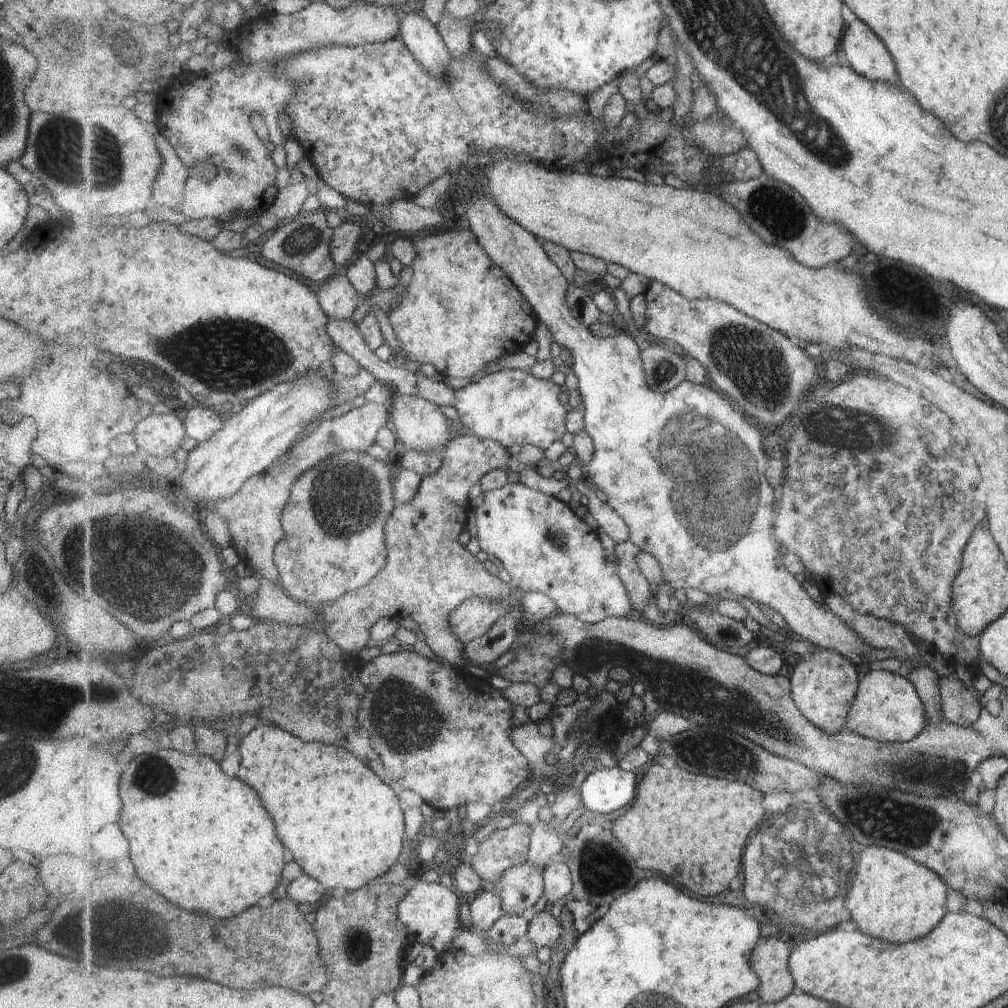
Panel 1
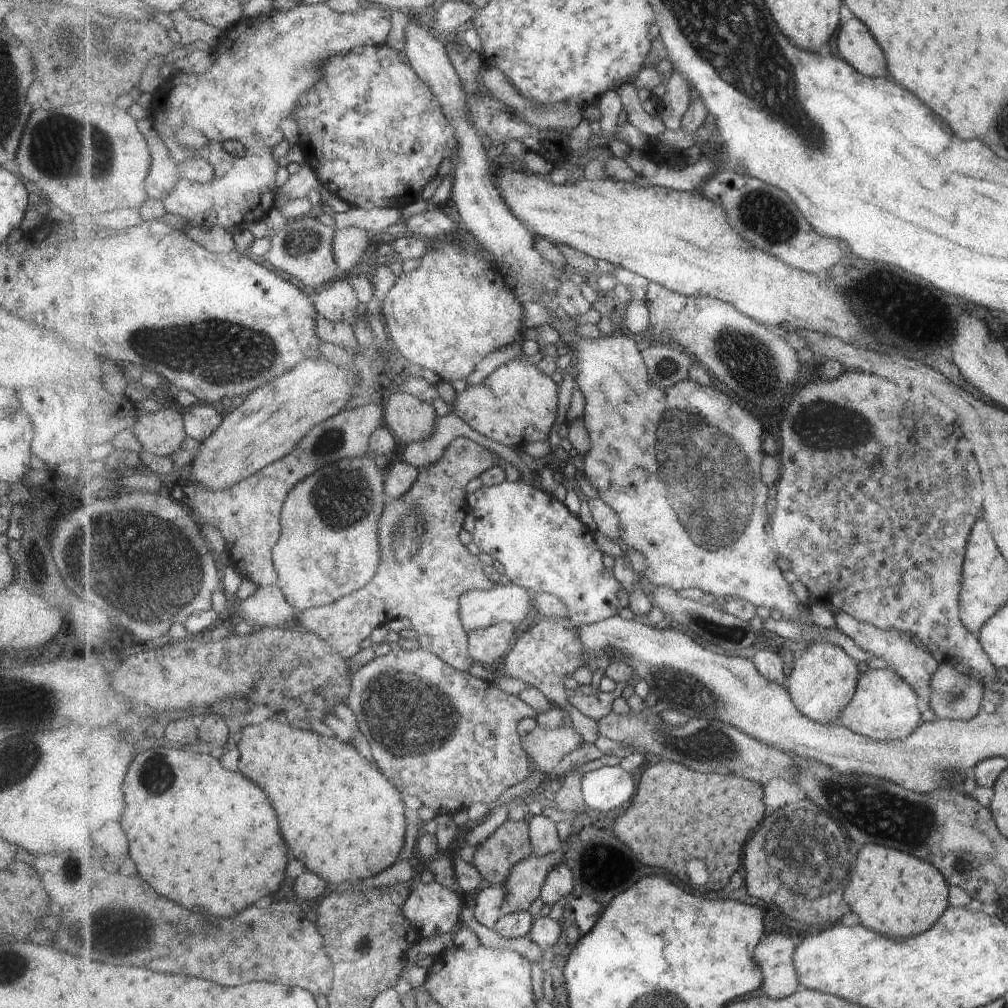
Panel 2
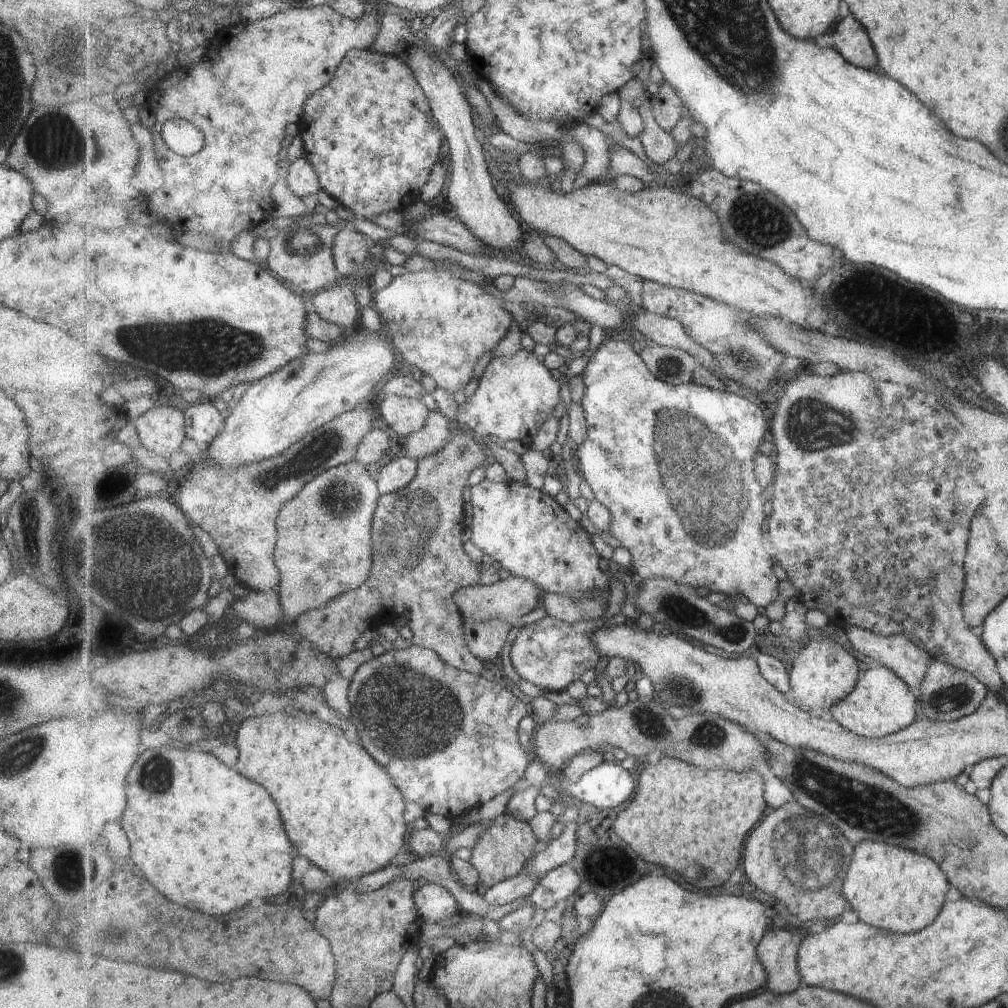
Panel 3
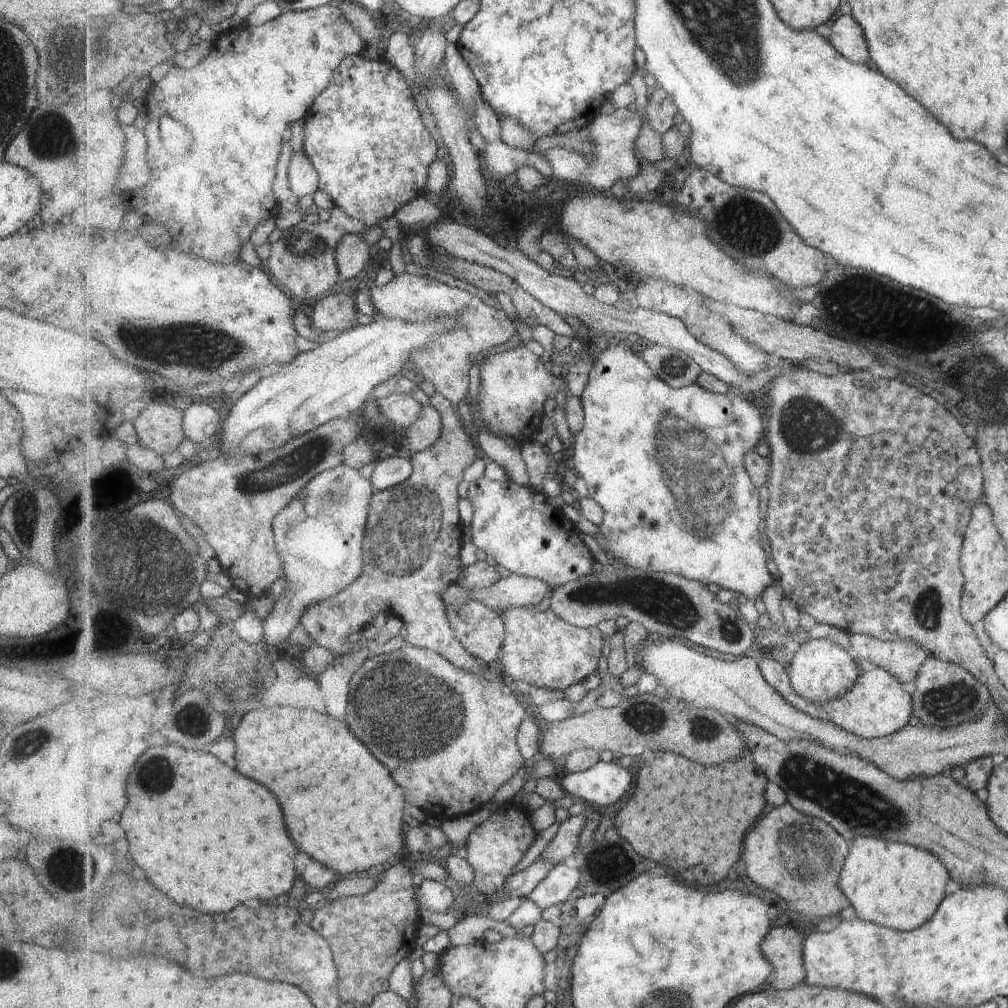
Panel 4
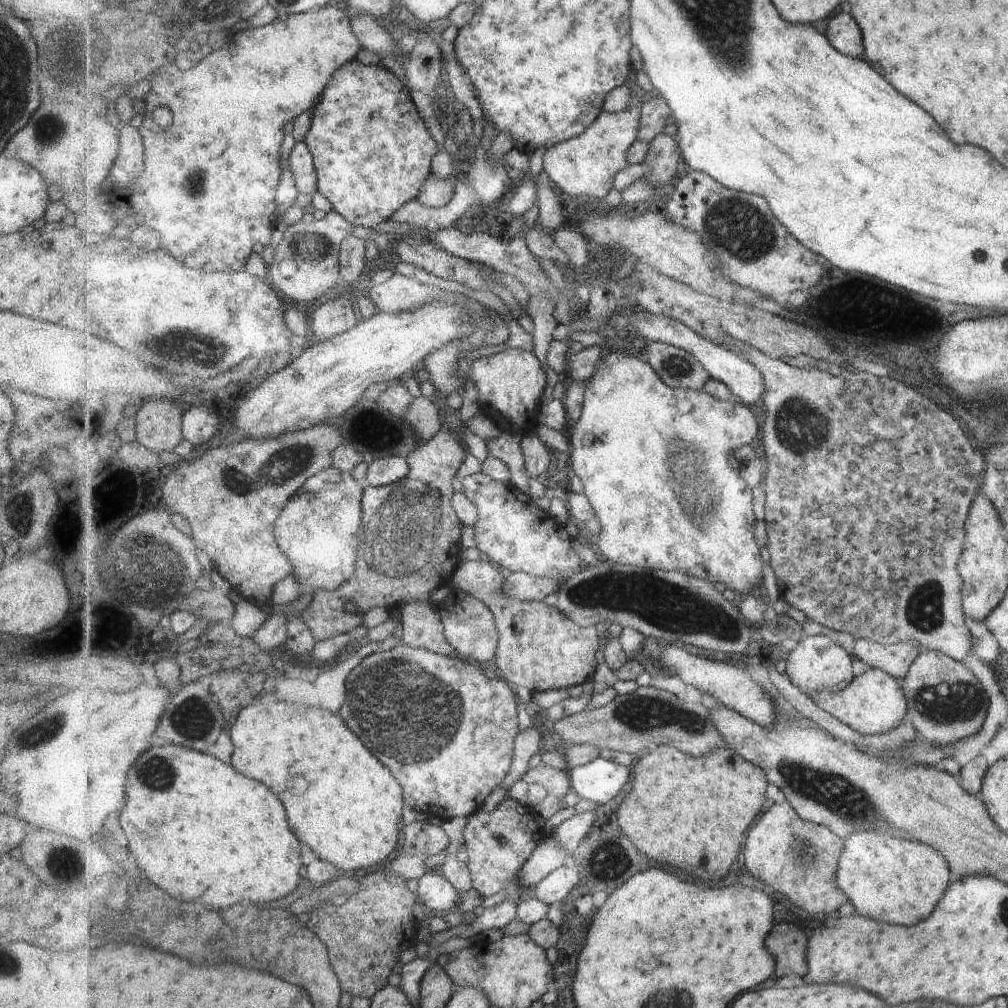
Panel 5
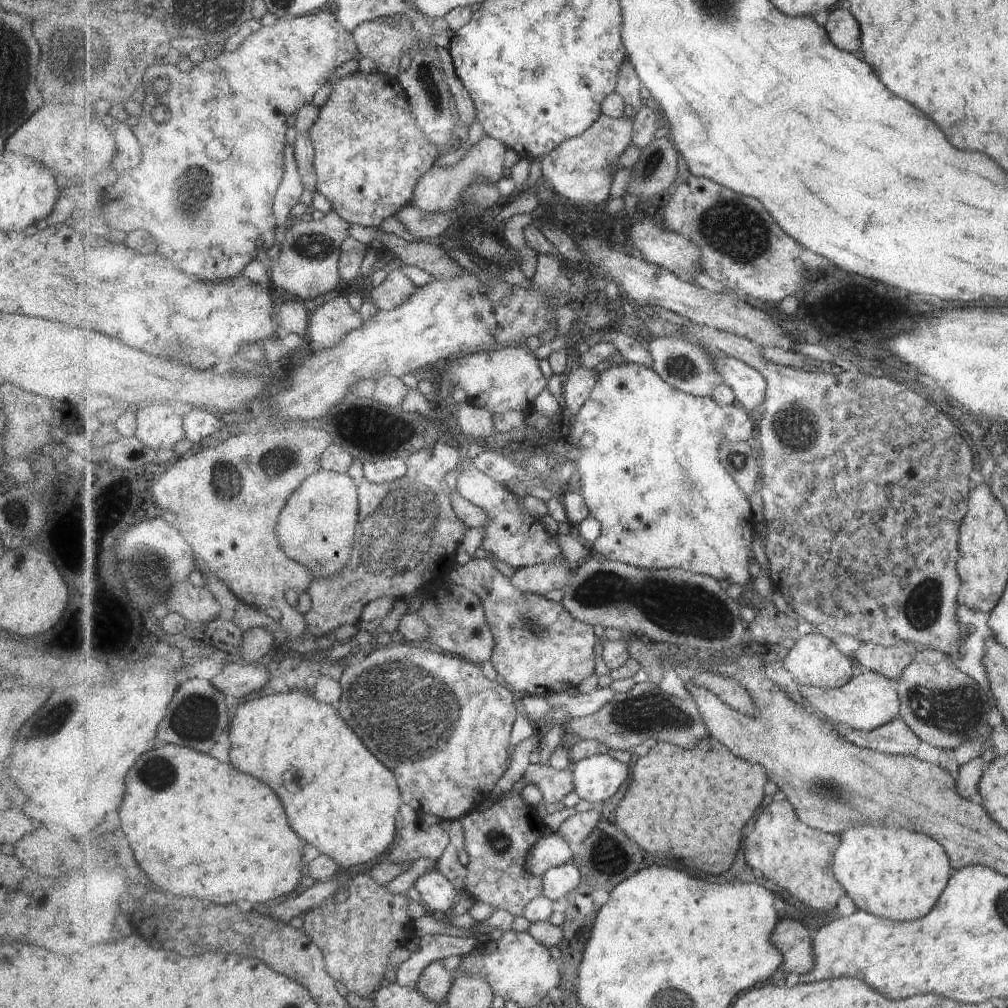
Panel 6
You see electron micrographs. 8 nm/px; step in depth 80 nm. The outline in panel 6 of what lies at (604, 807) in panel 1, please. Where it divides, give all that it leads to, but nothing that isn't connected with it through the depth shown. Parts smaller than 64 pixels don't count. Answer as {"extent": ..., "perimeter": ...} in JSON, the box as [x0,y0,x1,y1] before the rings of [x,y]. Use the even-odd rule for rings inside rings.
{"extent":[573,754,629,806],"perimeter":[[[598,754],[573,764],[574,792],[596,806],[613,798],[629,778],[627,763],[617,761],[609,754]]]}

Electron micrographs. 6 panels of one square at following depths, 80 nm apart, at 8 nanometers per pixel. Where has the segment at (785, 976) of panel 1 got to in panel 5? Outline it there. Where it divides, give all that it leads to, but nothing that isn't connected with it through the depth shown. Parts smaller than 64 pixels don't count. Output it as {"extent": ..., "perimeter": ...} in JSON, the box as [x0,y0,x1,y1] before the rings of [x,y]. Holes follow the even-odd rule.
{"extent":[767,924,809,978],"perimeter":[[[777,924],[769,934],[767,948],[777,958],[777,978],[807,976],[807,951],[809,936],[797,924]]]}

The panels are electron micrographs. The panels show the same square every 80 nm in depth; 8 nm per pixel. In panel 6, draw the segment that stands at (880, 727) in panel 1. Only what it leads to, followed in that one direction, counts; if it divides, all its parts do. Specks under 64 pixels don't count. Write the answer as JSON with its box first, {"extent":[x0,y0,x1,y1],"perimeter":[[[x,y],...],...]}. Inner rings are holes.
{"extent":[798,670,900,732],"perimeter":[[[865,670],[862,674],[853,677],[843,688],[824,689],[813,685],[799,685],[798,692],[801,692],[827,718],[867,732],[892,721],[897,716],[897,710],[900,710],[899,694],[891,688],[888,677],[871,670]]]}

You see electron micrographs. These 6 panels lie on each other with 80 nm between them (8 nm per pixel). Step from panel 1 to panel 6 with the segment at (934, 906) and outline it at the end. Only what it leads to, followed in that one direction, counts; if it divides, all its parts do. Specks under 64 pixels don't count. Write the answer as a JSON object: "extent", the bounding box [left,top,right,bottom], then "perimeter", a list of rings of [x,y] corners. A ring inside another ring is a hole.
{"extent":[835,826,950,922],"perimeter":[[[857,826],[853,830],[847,830],[841,838],[843,842],[835,856],[835,876],[838,881],[841,880],[841,886],[849,896],[853,896],[855,904],[861,910],[873,912],[873,916],[907,922],[925,916],[933,908],[937,896],[945,888],[950,868],[937,842],[915,832],[907,832],[899,828],[877,828],[877,826]]]}

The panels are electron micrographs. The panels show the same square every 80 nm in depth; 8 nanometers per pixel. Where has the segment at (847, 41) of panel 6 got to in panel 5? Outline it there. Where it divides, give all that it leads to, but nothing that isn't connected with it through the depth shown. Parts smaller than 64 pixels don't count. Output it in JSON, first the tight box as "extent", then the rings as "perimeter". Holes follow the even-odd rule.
{"extent":[827,14,865,58],"perimeter":[[[837,14],[827,24],[829,40],[833,40],[833,46],[839,52],[845,52],[847,56],[853,58],[865,58],[865,44],[863,44],[863,34],[859,24],[851,14]]]}

